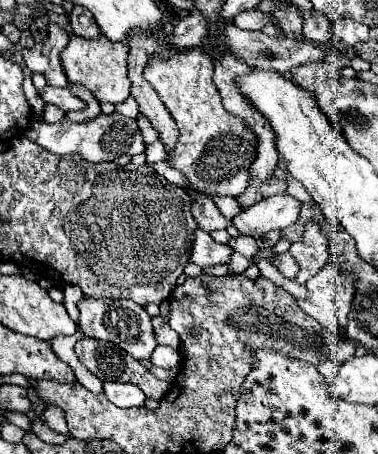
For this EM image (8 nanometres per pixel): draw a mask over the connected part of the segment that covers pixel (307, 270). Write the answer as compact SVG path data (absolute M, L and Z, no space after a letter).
M313 223L307 225L305 235L303 235L303 241L301 243L293 243L291 249L289 249L289 253L297 259L297 263L301 267L299 275L295 277L295 281L299 285L305 285L329 261L327 239L323 237L321 229L317 225L313 225Z

